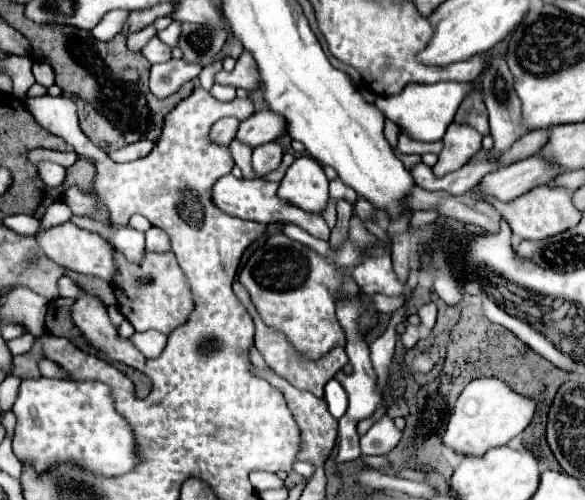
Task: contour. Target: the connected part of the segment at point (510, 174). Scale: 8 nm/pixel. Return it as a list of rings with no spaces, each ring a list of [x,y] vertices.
[[[528,157],[518,163],[500,167],[480,179],[476,185],[478,191],[472,193],[472,199],[476,201],[486,201],[488,197],[498,199],[498,201],[514,201],[516,197],[528,193],[536,185],[546,185],[552,181],[560,169],[548,165],[540,157]]]

